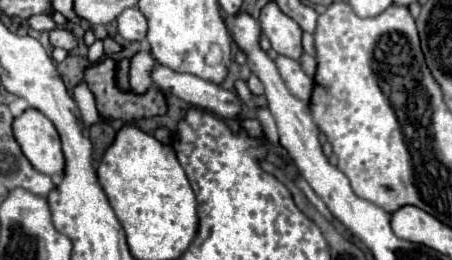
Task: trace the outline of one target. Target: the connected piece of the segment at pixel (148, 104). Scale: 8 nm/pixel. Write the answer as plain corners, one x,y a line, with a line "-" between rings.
104,58
84,70
84,82
88,84
90,92
94,92
96,106
102,118
112,118
112,120
122,120
122,122
132,122
140,118
152,118
152,116
162,116
168,112
168,102
160,88
150,86
144,94
136,92
124,92
116,84
116,62
112,58

